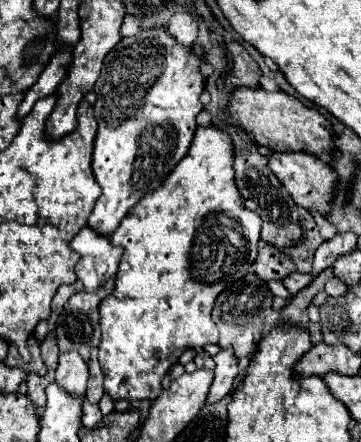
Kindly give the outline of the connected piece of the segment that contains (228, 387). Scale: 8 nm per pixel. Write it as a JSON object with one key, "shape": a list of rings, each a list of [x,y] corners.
{"shape":[[[224,348],[214,356],[216,362],[216,378],[212,382],[210,394],[208,394],[208,402],[218,402],[222,400],[226,394],[232,392],[234,388],[234,380],[238,378],[240,370],[238,370],[238,360],[234,358],[234,348]]]}

